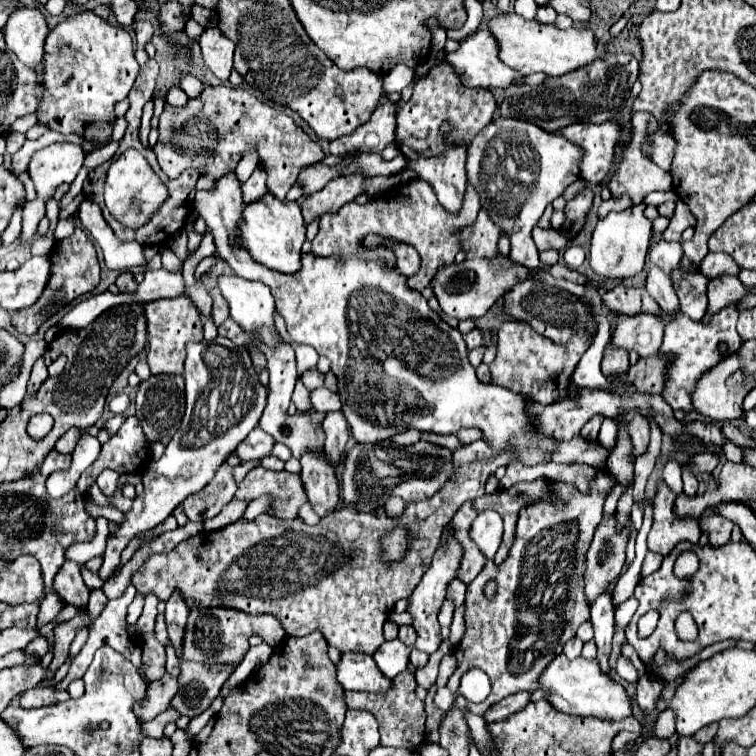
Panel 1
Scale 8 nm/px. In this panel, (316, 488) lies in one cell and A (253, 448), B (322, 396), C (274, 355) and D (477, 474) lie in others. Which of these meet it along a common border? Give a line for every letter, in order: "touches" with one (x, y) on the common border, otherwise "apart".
A: apart
B: apart
C: touches (310, 453)
D: touches (330, 513)

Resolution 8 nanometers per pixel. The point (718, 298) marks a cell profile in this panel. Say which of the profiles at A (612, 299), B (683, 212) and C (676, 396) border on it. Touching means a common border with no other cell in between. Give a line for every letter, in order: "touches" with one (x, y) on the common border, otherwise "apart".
A: apart
B: apart
C: touches (718, 311)

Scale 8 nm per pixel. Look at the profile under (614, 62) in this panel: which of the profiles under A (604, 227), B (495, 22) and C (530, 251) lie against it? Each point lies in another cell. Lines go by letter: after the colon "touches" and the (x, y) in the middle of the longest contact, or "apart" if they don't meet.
A: apart
B: touches (574, 70)
C: touches (527, 121)

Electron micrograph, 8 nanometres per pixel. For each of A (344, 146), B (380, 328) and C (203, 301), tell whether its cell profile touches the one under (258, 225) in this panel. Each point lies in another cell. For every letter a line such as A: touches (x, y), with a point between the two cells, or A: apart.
A: apart
B: touches (252, 255)
C: apart

